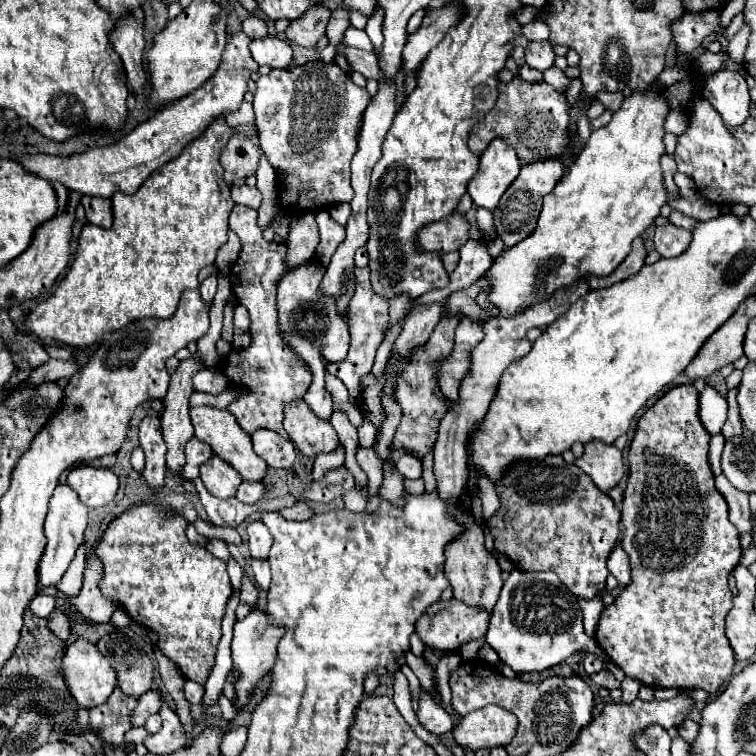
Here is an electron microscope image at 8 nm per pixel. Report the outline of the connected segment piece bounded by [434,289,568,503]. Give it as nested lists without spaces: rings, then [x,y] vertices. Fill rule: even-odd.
[[[566,289],[558,291],[552,299],[540,303],[540,305],[532,305],[532,309],[526,309],[524,313],[510,317],[510,319],[488,319],[484,323],[484,339],[472,347],[470,351],[470,367],[468,373],[464,375],[460,389],[458,389],[458,399],[452,401],[452,405],[448,407],[446,415],[440,421],[438,427],[438,437],[436,437],[436,445],[434,445],[434,475],[436,475],[436,483],[438,483],[438,491],[444,497],[444,501],[454,501],[458,499],[458,495],[462,493],[464,485],[466,485],[466,449],[464,449],[464,439],[468,439],[466,433],[472,431],[472,425],[476,425],[476,421],[480,417],[484,417],[484,413],[488,411],[488,405],[492,401],[492,393],[496,391],[496,385],[500,381],[502,371],[510,365],[510,361],[516,361],[520,357],[524,357],[532,345],[526,339],[526,333],[532,327],[548,327],[556,317],[560,317],[568,305],[560,303],[558,297],[564,293]]]

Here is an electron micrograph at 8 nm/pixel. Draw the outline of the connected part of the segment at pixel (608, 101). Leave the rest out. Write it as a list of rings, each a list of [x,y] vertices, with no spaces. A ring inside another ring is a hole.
[[[600,93],[598,101],[608,109],[608,111],[618,111],[620,109],[620,103],[624,101],[624,95],[622,93]]]

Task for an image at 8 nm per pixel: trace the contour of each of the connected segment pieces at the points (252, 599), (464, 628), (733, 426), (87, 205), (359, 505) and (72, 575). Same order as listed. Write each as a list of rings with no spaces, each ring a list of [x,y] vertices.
[[[244,577],[242,579],[242,591],[240,591],[240,603],[256,605],[256,599],[258,599],[258,587],[248,577]]]
[[[450,599],[450,601],[436,601],[428,607],[428,611],[422,613],[422,617],[416,621],[416,635],[422,639],[422,643],[428,649],[438,651],[458,651],[464,643],[474,641],[482,635],[486,635],[490,615],[482,609],[472,609],[470,605],[464,605],[462,601]]]
[[[730,389],[726,399],[728,399],[728,419],[722,427],[722,435],[726,439],[732,439],[736,435],[742,433],[742,423],[740,423],[740,415],[738,415],[738,403],[736,403],[736,393],[738,389]]]
[[[82,197],[82,205],[86,209],[86,221],[98,227],[110,229],[112,227],[112,201],[104,197]]]
[[[354,485],[350,491],[344,493],[342,499],[344,499],[346,509],[360,513],[360,511],[366,509],[366,503],[368,503],[368,487],[360,489],[360,485]]]
[[[82,543],[68,567],[68,571],[64,573],[58,589],[72,595],[72,597],[78,597],[80,595],[80,589],[82,589],[82,575],[84,575],[84,569],[86,569],[86,543]]]

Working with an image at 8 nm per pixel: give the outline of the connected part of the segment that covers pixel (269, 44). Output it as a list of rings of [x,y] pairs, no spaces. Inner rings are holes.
[[[264,37],[264,39],[254,39],[250,43],[252,57],[256,59],[258,65],[270,65],[274,67],[290,67],[292,63],[292,47],[290,43],[278,39],[278,37]]]

